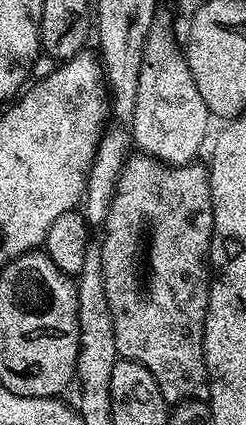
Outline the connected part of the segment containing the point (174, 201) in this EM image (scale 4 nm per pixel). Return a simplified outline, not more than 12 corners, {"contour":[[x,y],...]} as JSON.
{"contour":[[127,157],[100,241],[110,281],[190,281],[186,365],[167,403],[210,391],[202,340],[214,216],[205,164]]}

